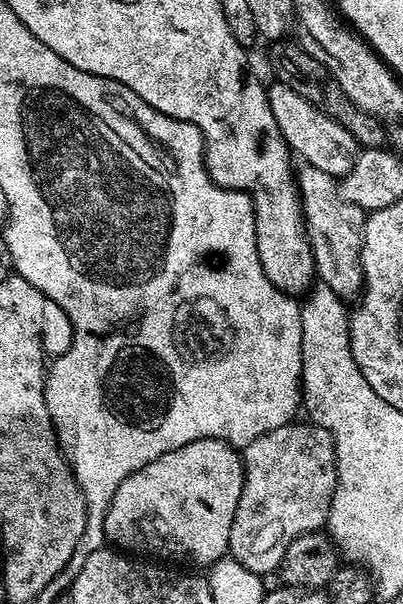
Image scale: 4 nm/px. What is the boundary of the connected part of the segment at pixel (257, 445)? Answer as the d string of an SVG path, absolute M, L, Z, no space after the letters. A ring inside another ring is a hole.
M290 423L259 435L243 449L244 479L239 507L235 507L235 519L231 523L228 556L243 563L252 573L266 575L280 566L287 547L294 537L318 532L326 524L333 492L337 486L337 460L333 436L321 425Z

